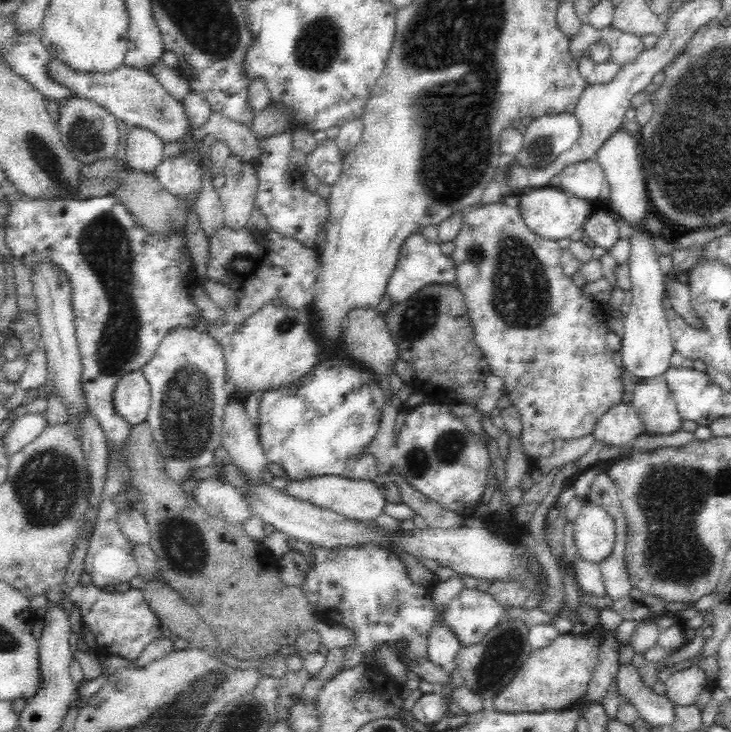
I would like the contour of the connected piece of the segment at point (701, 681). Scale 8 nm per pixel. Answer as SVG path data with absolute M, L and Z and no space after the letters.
M698 665L676 671L665 681L666 692L664 697L670 699L675 706L690 706L695 704L700 692L709 688L706 674Z

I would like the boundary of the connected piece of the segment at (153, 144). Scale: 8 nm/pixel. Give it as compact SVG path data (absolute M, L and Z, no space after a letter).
M129 126L128 134L126 134L126 163L138 173L154 174L155 168L164 160L164 145L162 139L155 132L139 126Z

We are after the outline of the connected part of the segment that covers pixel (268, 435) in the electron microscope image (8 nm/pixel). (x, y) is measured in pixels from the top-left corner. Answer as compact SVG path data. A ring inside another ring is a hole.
M338 354L335 358L321 358L319 364L311 370L310 373L306 374L298 384L294 383L294 386L283 387L279 390L267 391L263 393L259 400L259 432L260 432L260 443L264 449L264 453L268 456L268 461L274 464L280 465L284 471L286 471L286 478L289 481L293 480L304 480L313 476L328 476L338 475L350 479L362 479L362 480L373 480L378 475L378 466L376 458L372 454L363 452L376 433L378 432L382 408L386 402L383 391L380 389L380 384L376 375L356 365L346 357L346 355Z

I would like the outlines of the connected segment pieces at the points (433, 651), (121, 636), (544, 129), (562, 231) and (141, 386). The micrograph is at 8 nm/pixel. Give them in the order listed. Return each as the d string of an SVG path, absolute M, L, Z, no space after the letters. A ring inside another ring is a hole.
M440 619L432 625L427 640L428 660L447 671L453 670L454 657L461 647L458 637Z
M78 582L69 591L68 599L72 601L72 605L80 608L82 622L94 634L97 646L106 653L121 656L131 663L136 662L137 656L147 644L162 637L163 626L160 619L145 602L144 594L138 588L130 587L126 592L119 592L113 589L98 589L94 583L84 586Z
M560 112L534 119L521 128L523 145L512 159L526 170L552 164L562 152L569 151L580 136L580 124L572 112Z
M533 188L520 193L519 207L522 218L530 231L542 238L558 241L569 237L572 233L577 235L578 229L593 213L596 204L564 192L561 188L560 190L558 188Z
M142 369L126 373L114 390L114 411L131 425L147 419L151 406L151 387Z

